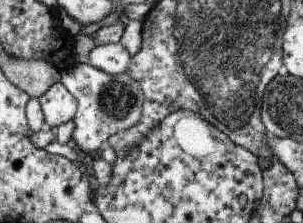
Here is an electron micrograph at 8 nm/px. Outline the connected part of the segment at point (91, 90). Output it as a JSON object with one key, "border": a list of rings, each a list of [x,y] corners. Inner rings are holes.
{"border":[[[75,64],[62,69],[60,81],[66,84],[67,91],[78,99],[78,114],[74,115],[71,144],[85,153],[103,148],[111,135],[118,131],[129,130],[141,121],[145,105],[143,93],[138,81],[129,73],[109,75],[89,64]]]}

